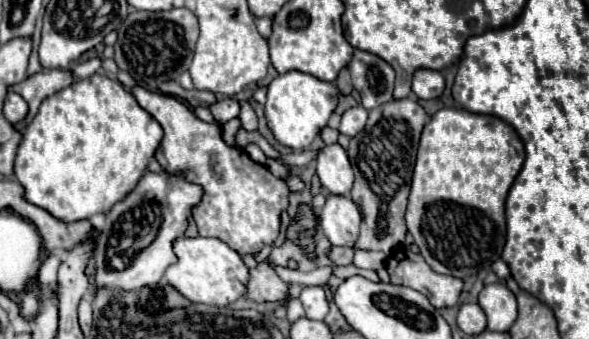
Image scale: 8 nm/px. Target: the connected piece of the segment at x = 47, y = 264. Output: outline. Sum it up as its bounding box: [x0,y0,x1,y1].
[38,253,60,285]

